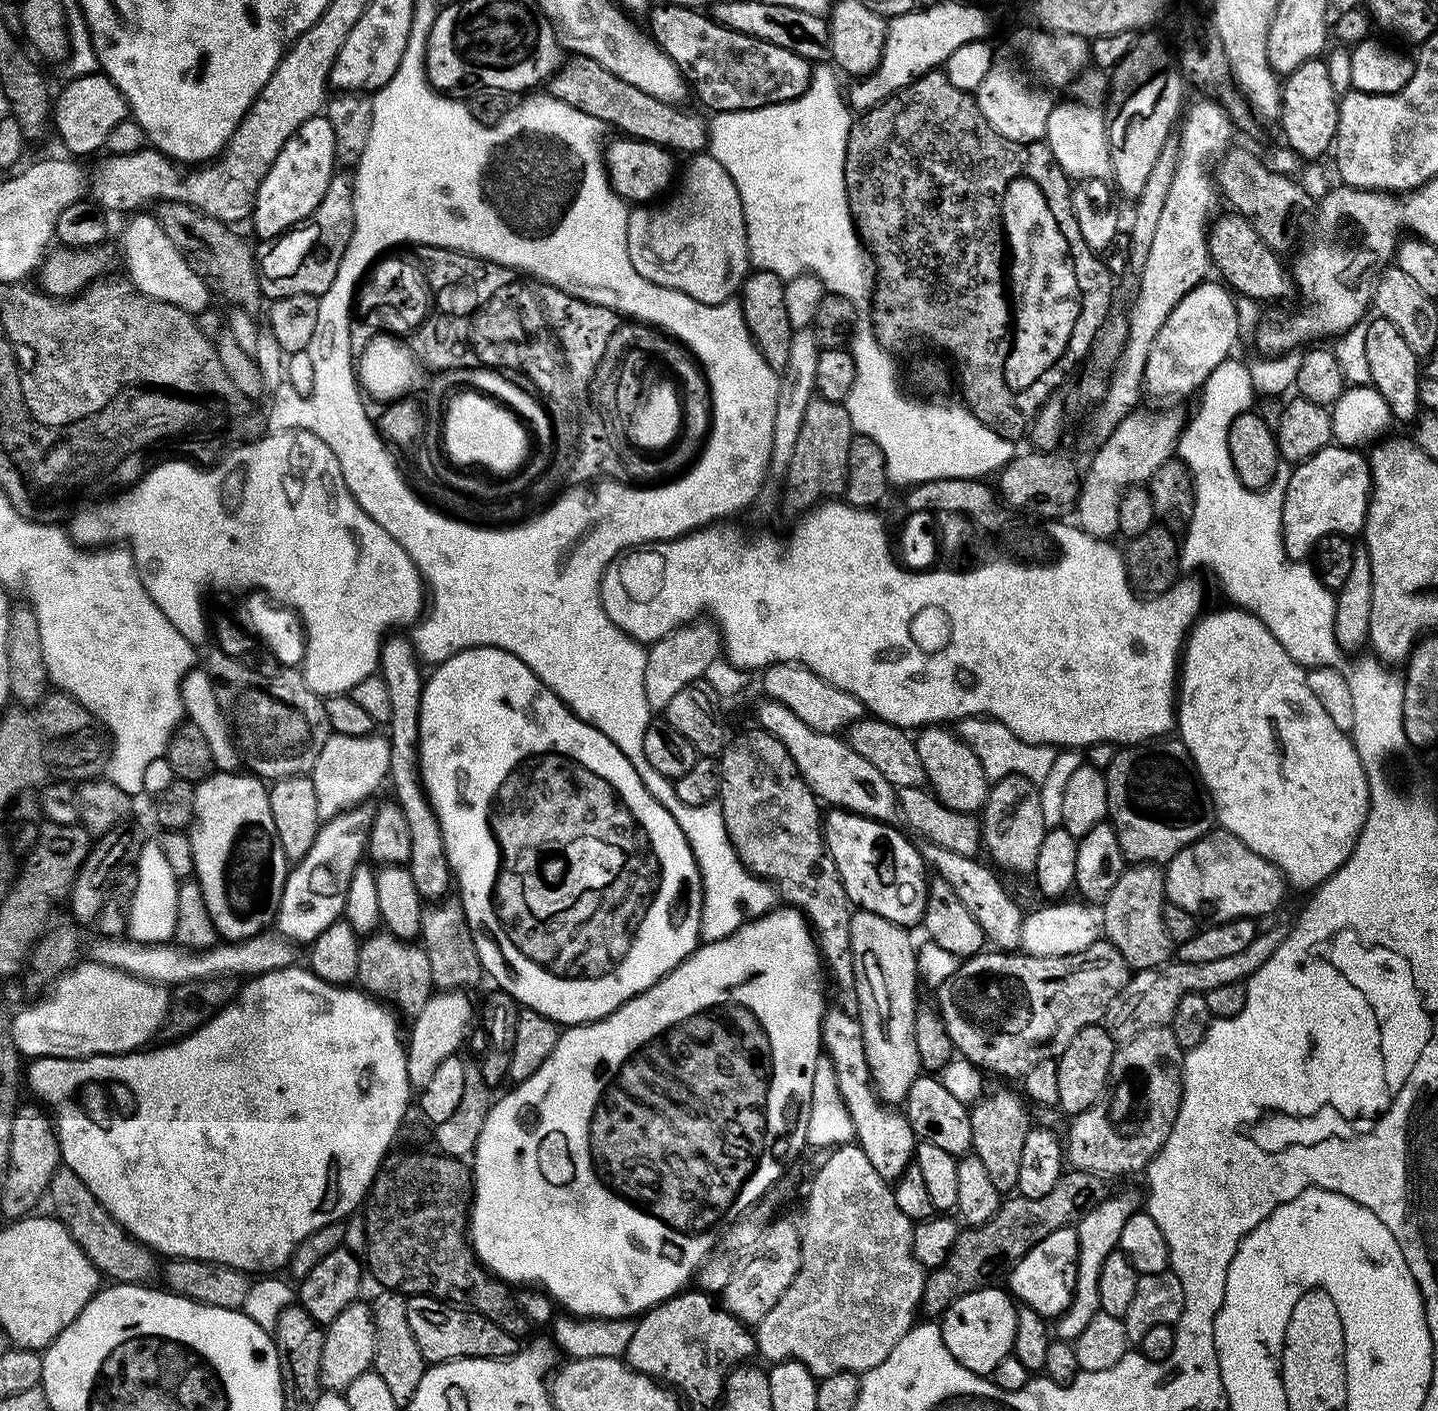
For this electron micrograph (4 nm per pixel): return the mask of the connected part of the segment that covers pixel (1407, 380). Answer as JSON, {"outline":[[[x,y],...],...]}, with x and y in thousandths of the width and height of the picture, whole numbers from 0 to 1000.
{"outline":[[[959,225],[955,226],[950,234],[950,254],[953,259],[953,274],[961,279],[961,282],[965,286],[965,290],[972,298],[985,297],[987,289],[987,269],[985,266],[988,266],[988,256],[981,248],[978,240],[972,235],[969,228],[964,228]]]}

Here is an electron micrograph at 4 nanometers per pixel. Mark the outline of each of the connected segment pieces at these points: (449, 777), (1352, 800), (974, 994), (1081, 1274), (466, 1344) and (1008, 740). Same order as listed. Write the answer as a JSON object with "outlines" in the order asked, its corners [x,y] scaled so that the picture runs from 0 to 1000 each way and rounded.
{"outlines":[[[[323,459],[322,462],[317,462],[313,467],[308,468],[307,471],[303,471],[300,476],[300,480],[298,481],[298,479],[294,483],[294,490],[293,492],[291,541],[293,545],[294,558],[299,565],[300,571],[303,575],[303,580],[305,582],[306,590],[309,592],[309,605],[312,606],[312,612],[316,619],[316,629],[317,627],[320,629],[318,640],[323,645],[323,651],[325,651],[330,669],[332,673],[334,687],[339,691],[340,689],[348,697],[346,698],[359,708],[360,712],[364,714],[371,714],[374,719],[382,720],[383,723],[386,723],[390,727],[410,726],[412,723],[418,723],[419,720],[423,720],[427,716],[432,714],[435,709],[443,706],[444,703],[449,703],[450,700],[457,697],[464,689],[471,686],[480,675],[484,674],[487,666],[487,639],[488,633],[487,631],[487,619],[484,617],[484,609],[481,607],[481,601],[479,600],[478,596],[474,592],[470,580],[445,555],[445,549],[443,549],[441,543],[433,534],[433,532],[430,532],[430,529],[427,529],[427,526],[424,526],[423,522],[419,521],[414,515],[408,513],[407,510],[398,505],[397,502],[392,497],[389,496],[360,465],[354,462],[350,462],[348,459]]],[[[854,429],[852,434],[843,434],[835,436],[830,444],[825,451],[822,460],[822,470],[819,473],[819,501],[817,502],[819,511],[819,519],[823,524],[823,529],[829,537],[830,542],[836,554],[837,558],[841,562],[844,568],[844,575],[851,583],[850,589],[863,595],[870,604],[873,604],[879,609],[889,617],[896,627],[901,629],[910,629],[914,631],[921,626],[924,622],[927,621],[934,612],[937,610],[943,595],[949,588],[949,582],[951,580],[953,575],[953,559],[950,549],[950,542],[943,534],[943,529],[936,521],[931,512],[925,509],[925,506],[919,500],[919,498],[912,490],[910,485],[908,474],[901,471],[886,452],[880,443],[871,437],[870,434],[863,432],[860,429]]],[[[767,665],[761,666],[757,672],[752,673],[750,676],[741,676],[741,678],[725,678],[723,676],[718,676],[718,678],[707,677],[709,676],[702,676],[698,673],[683,673],[679,678],[672,678],[666,685],[665,688],[662,690],[662,692],[653,698],[653,701],[656,702],[656,709],[659,709],[659,723],[656,726],[659,731],[659,735],[662,736],[663,743],[666,744],[667,748],[670,751],[674,751],[675,754],[679,755],[683,758],[688,757],[688,759],[694,760],[697,763],[711,764],[713,758],[717,758],[721,753],[736,749],[737,746],[741,744],[744,736],[747,736],[747,733],[750,733],[750,730],[752,730],[759,726],[764,726],[767,724],[772,710],[775,710],[775,707],[784,698],[786,687],[784,682],[780,679],[780,676],[777,676],[776,671]]],[[[779,845],[777,848],[771,847],[765,853],[753,860],[752,864],[748,868],[750,875],[750,903],[747,911],[747,920],[742,930],[733,936],[733,947],[736,950],[747,951],[755,942],[755,938],[765,929],[764,923],[764,906],[766,903],[766,894],[779,884],[780,869],[793,855],[794,848],[790,845]]],[[[285,918],[282,921],[282,934],[293,962],[298,967],[309,967],[311,964],[349,964],[359,960],[359,947],[350,942],[337,930],[330,930],[325,926],[303,921],[301,918]]],[[[670,508],[664,512],[663,519],[666,524],[675,528],[676,533],[683,540],[684,547],[688,554],[709,550],[723,557],[729,549],[736,534],[734,528],[713,527],[691,509]]]]}

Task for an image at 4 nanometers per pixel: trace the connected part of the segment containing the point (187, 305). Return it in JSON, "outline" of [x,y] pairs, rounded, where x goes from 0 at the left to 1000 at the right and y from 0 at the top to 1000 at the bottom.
{"outline":[[[95,152],[86,162],[86,187],[89,189],[88,198],[98,210],[104,210],[113,214],[118,214],[127,220],[134,223],[145,218],[146,205],[136,191],[131,186],[131,182],[115,169],[113,160],[108,152]]]}

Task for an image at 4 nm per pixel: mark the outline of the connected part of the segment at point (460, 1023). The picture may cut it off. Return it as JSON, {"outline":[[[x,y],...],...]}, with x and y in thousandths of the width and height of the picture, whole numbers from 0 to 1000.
{"outline":[[[301,702],[297,710],[289,718],[289,724],[287,726],[287,735],[283,735],[282,746],[284,750],[284,768],[287,772],[293,773],[302,758],[305,758],[305,753],[316,748],[321,744],[320,739],[325,731],[325,725],[328,723],[328,709],[325,702],[306,703]]]}

